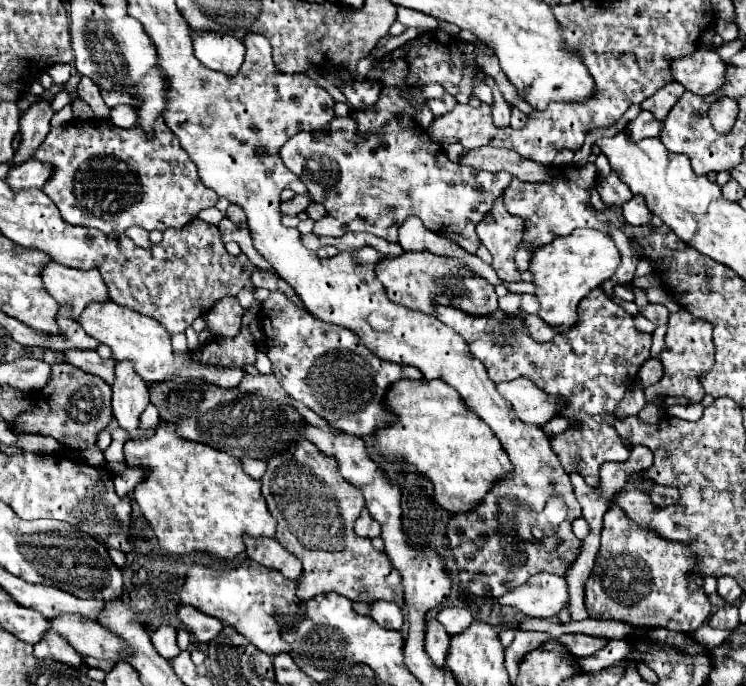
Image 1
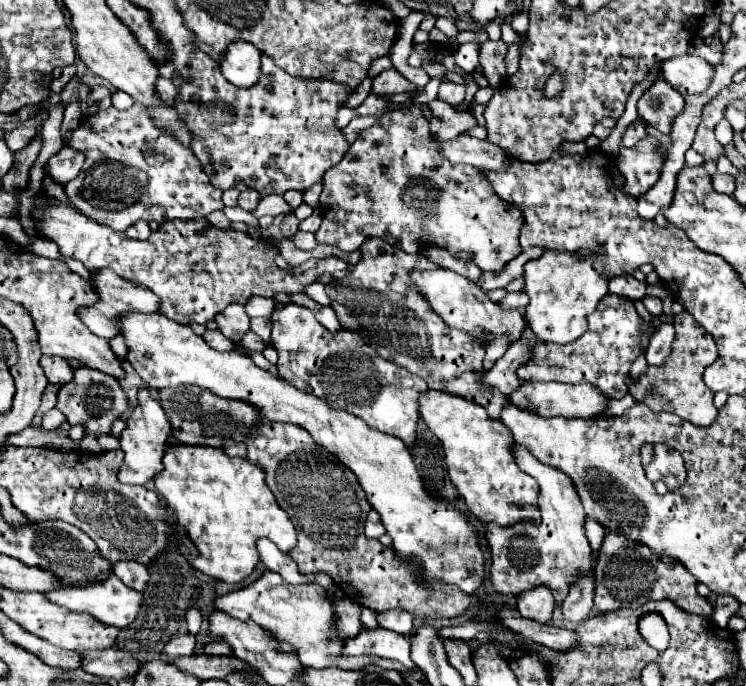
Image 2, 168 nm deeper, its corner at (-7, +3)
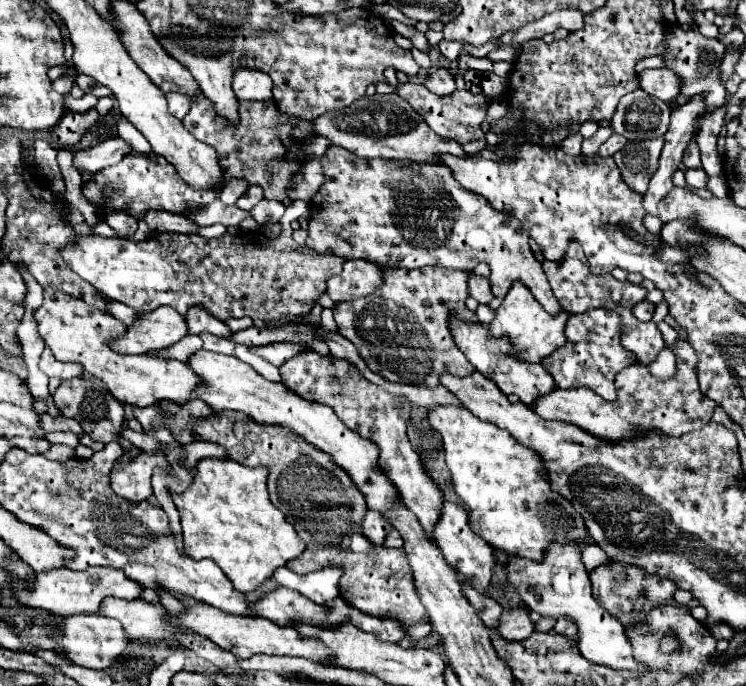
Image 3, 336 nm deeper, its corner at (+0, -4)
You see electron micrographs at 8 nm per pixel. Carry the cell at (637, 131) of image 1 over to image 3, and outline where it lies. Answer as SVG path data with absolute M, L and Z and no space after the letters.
M613 134L613 136L599 148L599 156L613 156L613 154L619 152L625 144L627 144L627 138L621 138L619 134Z

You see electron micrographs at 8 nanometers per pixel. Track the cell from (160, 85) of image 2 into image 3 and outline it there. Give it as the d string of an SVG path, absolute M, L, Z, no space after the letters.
M169 92L167 94L167 102L169 102L169 112L175 116L175 118L183 118L189 110L189 98L183 96L183 94L177 94L177 92Z

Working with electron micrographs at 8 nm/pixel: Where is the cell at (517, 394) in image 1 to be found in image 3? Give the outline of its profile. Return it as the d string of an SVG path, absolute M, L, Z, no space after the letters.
M677 338L675 344L667 344L667 346L677 354L677 374L673 378L667 378L665 382L653 378L647 366L635 362L617 374L615 402L603 400L601 396L593 394L593 390L589 388L571 388L571 390L557 388L545 396L539 396L531 408L535 410L535 414L539 414L545 420L569 422L611 442L633 436L637 428L639 430L653 428L665 436L681 436L691 430L701 430L711 420L715 402L711 398L705 398L705 394L701 394L699 390L697 354L691 342L683 338Z

